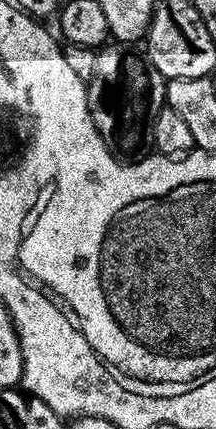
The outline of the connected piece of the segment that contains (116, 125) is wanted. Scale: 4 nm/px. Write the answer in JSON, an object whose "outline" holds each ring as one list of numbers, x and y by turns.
{"outline":[[109,42,96,53,94,74,86,82,88,89,88,113,113,156,124,162,135,162,144,159,153,151,154,118,158,118,160,109,165,107,164,75,158,71,143,51,135,52,135,47,119,42]]}

